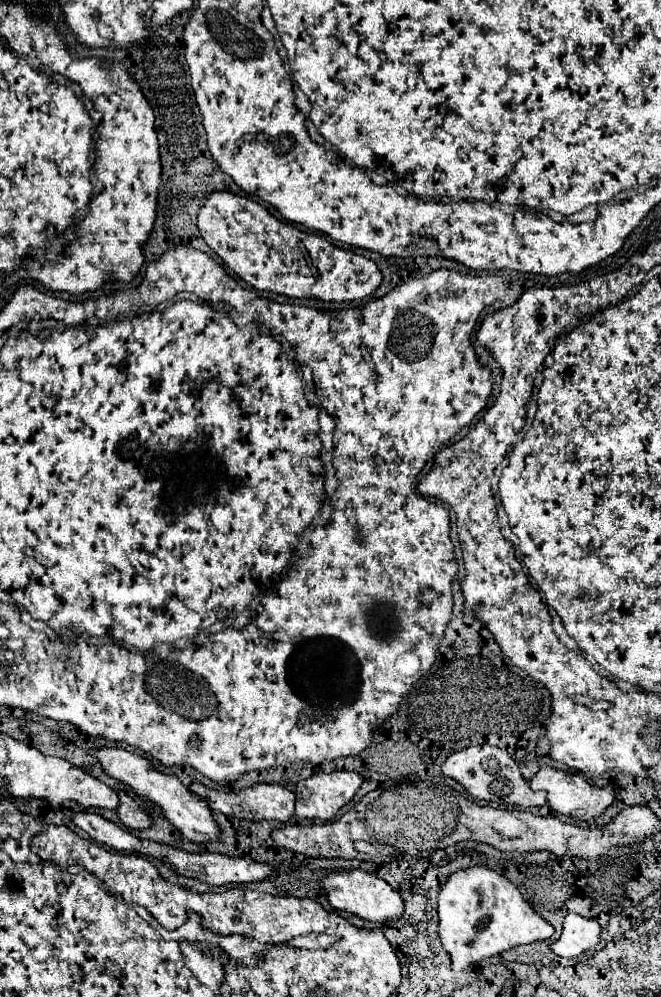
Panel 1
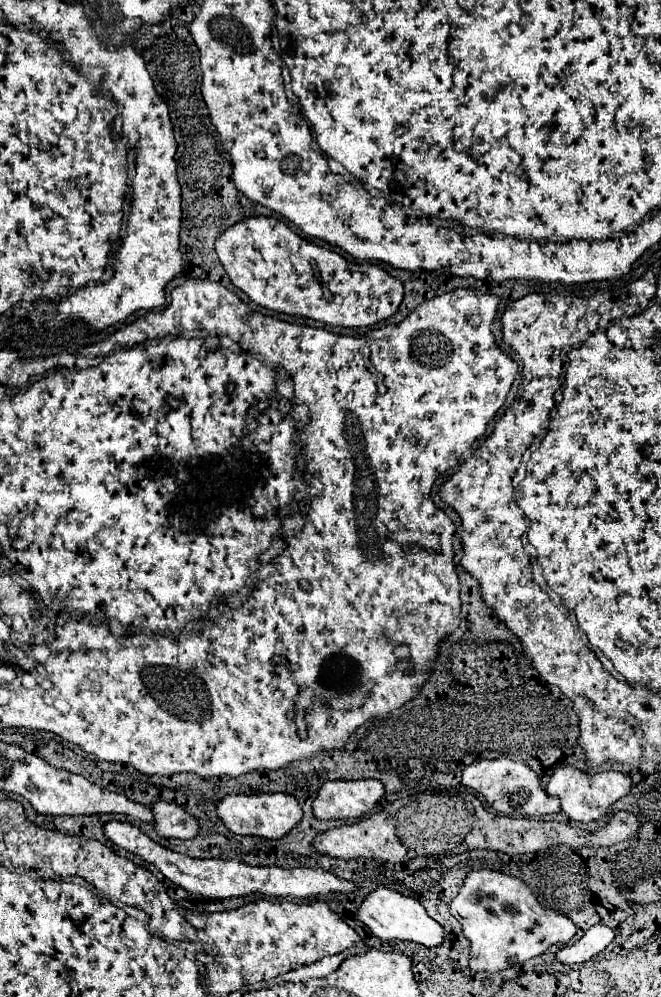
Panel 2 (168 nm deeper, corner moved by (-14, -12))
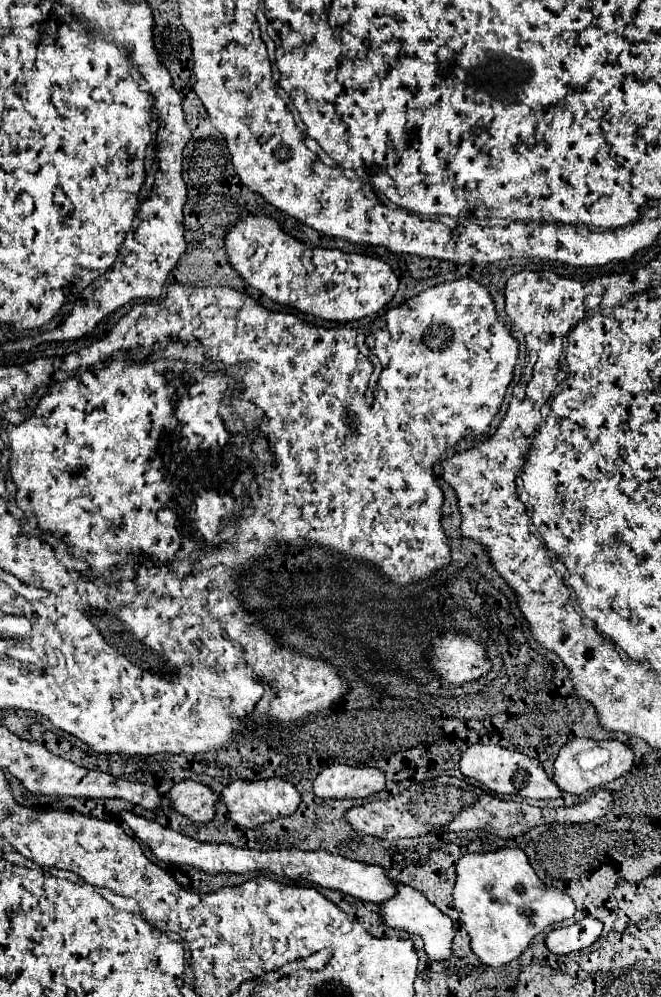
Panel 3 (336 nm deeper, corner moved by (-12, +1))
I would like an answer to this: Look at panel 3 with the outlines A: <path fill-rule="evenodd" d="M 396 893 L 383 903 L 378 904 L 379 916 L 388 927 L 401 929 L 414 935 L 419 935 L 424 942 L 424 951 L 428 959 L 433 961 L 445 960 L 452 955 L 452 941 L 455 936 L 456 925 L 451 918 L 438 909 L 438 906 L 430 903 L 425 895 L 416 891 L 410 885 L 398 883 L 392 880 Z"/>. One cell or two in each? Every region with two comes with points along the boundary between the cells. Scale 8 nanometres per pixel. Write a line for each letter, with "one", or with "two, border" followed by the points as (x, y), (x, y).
A: one

